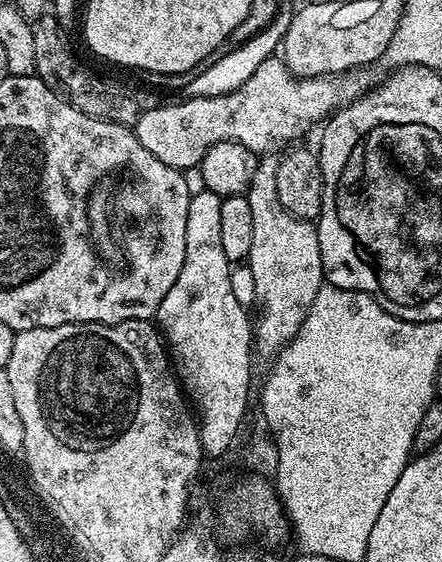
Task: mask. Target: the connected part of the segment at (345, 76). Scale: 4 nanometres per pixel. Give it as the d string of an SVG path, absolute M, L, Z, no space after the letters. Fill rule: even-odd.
M273 54L234 90L225 96L210 98L180 98L177 104L164 104L161 108L145 107L136 119L134 131L138 142L166 166L185 170L198 164L197 157L206 154L218 142L238 142L257 154L271 153L276 146L300 142L304 135L332 113L353 102L365 92L372 91L378 76L371 67L351 68L348 72L335 72L333 76L317 76L316 92L313 81L295 76L284 65L279 55ZM291 140L296 140L292 141ZM192 147L196 153L192 157Z

